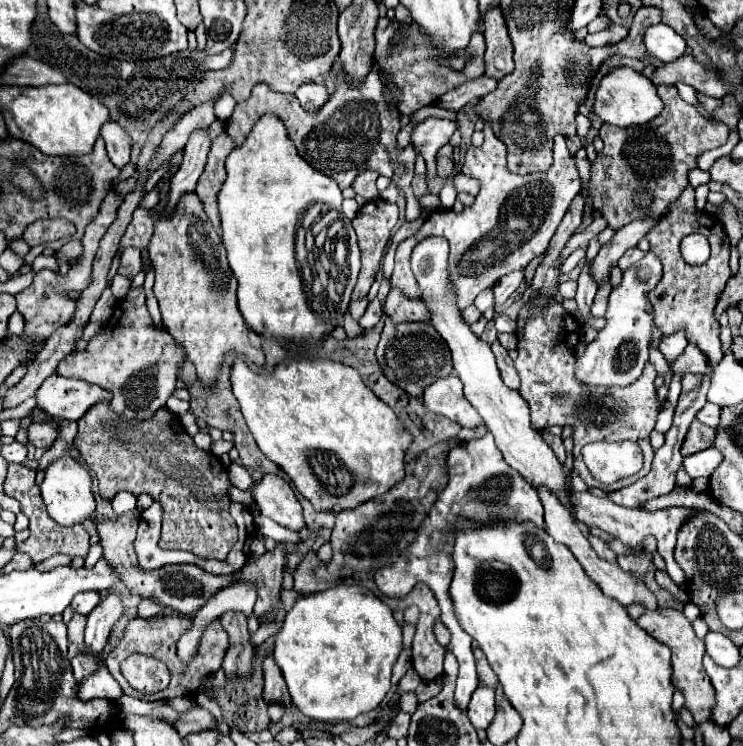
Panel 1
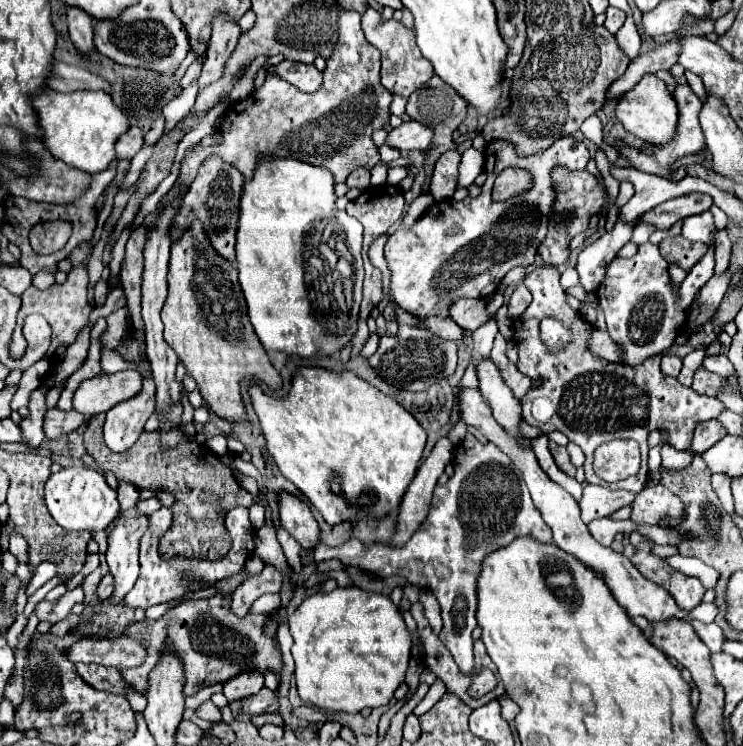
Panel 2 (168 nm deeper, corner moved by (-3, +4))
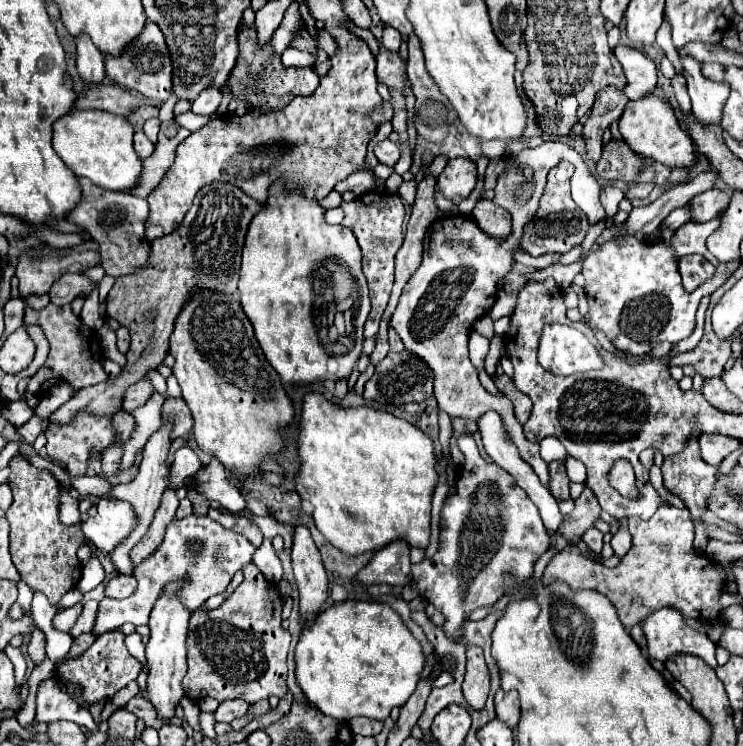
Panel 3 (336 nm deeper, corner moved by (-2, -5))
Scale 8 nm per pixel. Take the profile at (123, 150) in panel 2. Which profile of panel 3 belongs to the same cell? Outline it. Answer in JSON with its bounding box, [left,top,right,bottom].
[135,132,155,160]

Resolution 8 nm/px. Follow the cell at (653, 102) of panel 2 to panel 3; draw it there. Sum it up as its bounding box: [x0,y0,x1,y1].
[619,96,697,168]

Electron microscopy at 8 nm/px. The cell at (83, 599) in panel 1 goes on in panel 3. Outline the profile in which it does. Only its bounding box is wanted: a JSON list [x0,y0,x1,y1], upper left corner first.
[105,574,137,598]

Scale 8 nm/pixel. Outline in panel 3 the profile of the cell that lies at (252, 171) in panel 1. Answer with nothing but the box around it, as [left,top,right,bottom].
[239,180,369,384]

